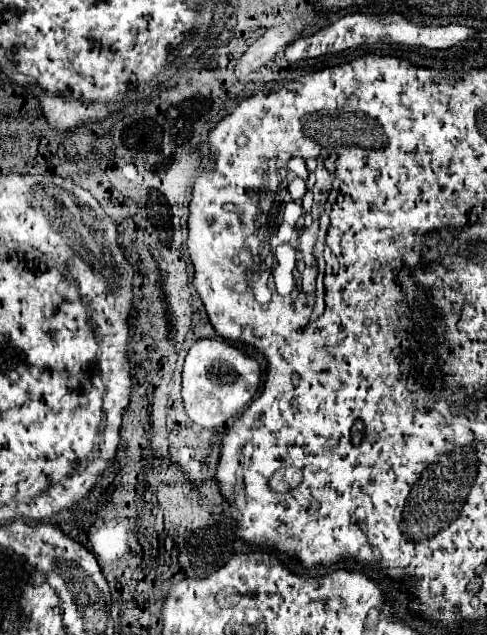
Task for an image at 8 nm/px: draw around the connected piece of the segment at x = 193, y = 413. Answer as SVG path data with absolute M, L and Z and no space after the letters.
M198 339L184 361L182 399L186 415L202 427L220 427L230 417L240 415L246 403L252 401L260 381L260 365L220 339Z

